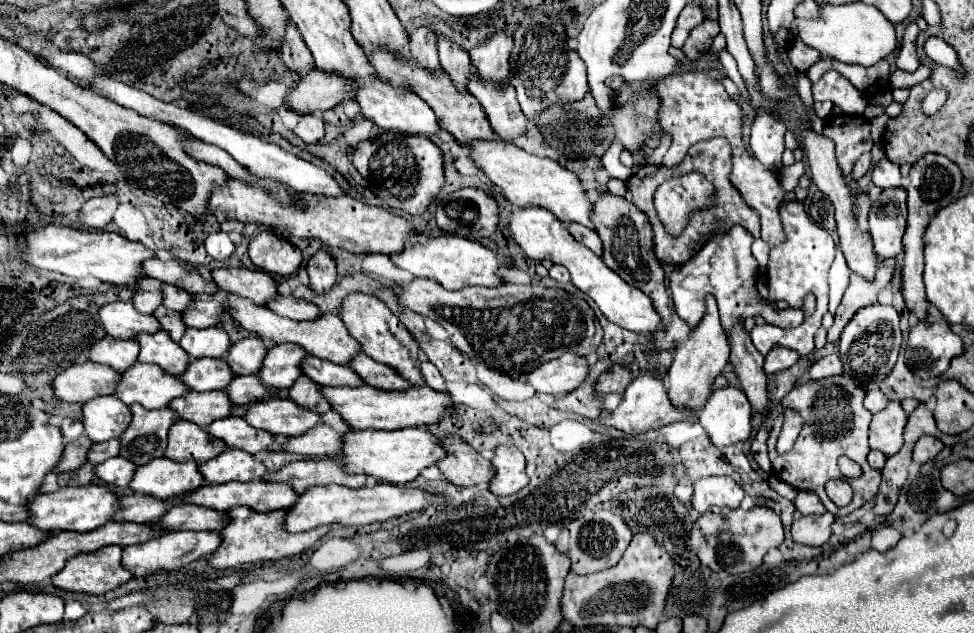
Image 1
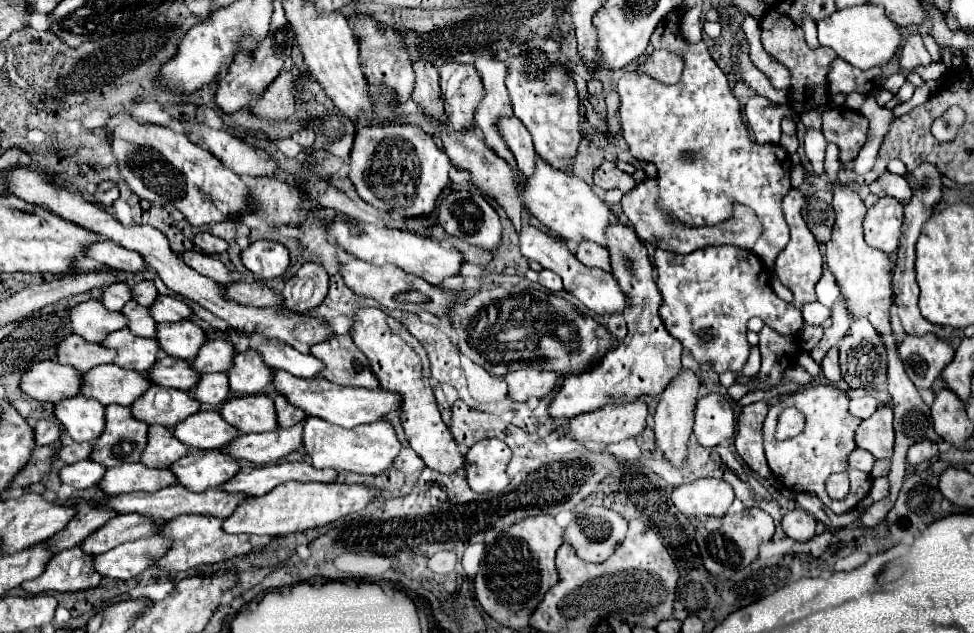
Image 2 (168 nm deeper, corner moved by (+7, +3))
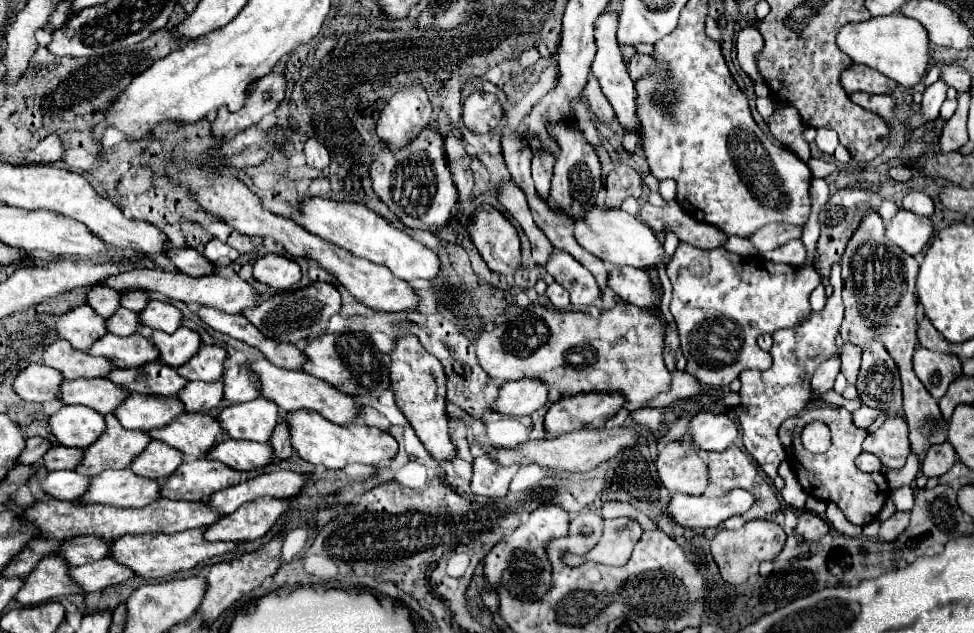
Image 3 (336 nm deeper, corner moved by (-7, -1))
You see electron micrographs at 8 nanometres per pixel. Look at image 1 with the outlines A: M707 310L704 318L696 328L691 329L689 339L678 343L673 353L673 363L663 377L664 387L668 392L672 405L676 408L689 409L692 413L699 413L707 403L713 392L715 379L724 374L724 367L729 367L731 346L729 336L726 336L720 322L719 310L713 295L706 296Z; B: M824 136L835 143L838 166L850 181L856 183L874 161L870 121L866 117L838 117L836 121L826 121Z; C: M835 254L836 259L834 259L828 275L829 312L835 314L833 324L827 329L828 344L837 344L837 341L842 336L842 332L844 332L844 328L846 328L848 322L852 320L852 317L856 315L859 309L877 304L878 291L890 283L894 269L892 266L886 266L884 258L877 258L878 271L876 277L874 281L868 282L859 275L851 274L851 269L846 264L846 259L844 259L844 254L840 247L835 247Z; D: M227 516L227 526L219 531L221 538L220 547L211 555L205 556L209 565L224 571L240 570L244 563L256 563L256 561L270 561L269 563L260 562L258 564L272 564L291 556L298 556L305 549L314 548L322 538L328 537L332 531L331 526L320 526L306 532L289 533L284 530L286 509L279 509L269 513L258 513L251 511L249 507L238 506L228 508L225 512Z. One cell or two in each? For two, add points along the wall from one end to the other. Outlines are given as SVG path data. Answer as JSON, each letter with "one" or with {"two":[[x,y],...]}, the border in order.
{"A":"one","B":{"two":[[870,152],[866,151],[855,162],[849,178]]},"C":{"two":[[851,274],[839,305],[835,309],[835,313]]},"D":"one"}

